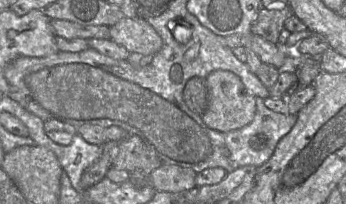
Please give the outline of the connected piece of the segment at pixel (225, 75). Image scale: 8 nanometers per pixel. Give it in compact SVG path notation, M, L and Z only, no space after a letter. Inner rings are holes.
M216 70L207 78L207 107L202 119L207 127L219 132L241 129L250 124L256 113L256 98L250 95L241 79L231 71Z

